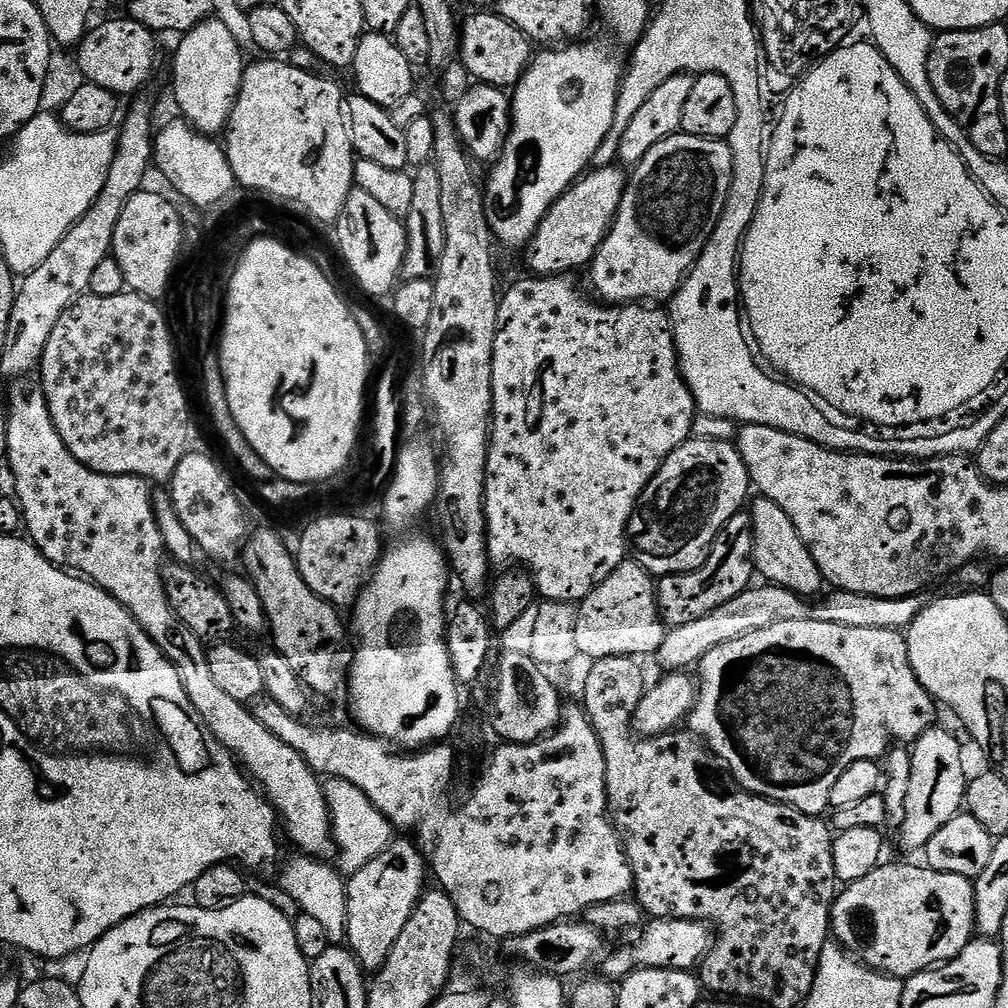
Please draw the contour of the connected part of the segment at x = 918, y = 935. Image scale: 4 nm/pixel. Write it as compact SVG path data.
M881 863L879 868L870 870L866 878L858 878L853 884L844 884L839 889L836 901L832 904L832 926L831 935L835 943L839 944L849 956L857 959L866 967L872 968L876 972L883 972L886 976L895 976L897 978L907 978L916 976L920 972L926 972L929 968L939 968L941 964L946 964L954 959L968 944L971 944L976 932L976 890L973 881L958 874L942 874L938 870L916 864L888 864Z

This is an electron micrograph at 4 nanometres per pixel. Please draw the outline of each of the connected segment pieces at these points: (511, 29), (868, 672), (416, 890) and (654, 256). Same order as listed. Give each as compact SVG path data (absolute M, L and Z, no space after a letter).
M476 10L459 25L458 60L473 81L505 90L515 89L534 55L533 41L518 26L506 22L492 10Z
M795 620L794 622L774 622L774 626L766 626L766 630L754 630L754 634L746 634L742 638L734 638L734 642L722 642L722 646L714 646L714 650L710 650L710 654L706 654L706 658L702 658L698 665L698 691L696 694L696 705L692 708L690 715L691 731L709 748L712 753L720 757L725 768L732 773L732 777L740 783L747 792L752 792L755 796L765 796L767 800L776 800L780 804L790 806L794 810L798 810L807 816L817 818L823 817L830 808L830 790L834 790L834 782L838 782L838 778L842 778L842 774L846 770L850 770L850 766L854 766L854 762L862 762L863 760L879 761L888 755L890 751L890 743L888 744L888 736L892 742L915 742L920 739L920 735L927 732L929 728L937 723L936 708L937 701L932 699L930 693L922 686L922 682L918 682L918 678L914 674L914 666L910 666L910 654L908 653L908 637L903 631L895 632L894 630L854 630L846 626L838 626L834 622L822 622L821 620Z
M393 839L388 848L366 866L347 877L348 931L346 944L365 973L375 974L386 962L398 934L406 930L410 914L426 891L424 879L429 879L423 852L411 839Z
M677 134L658 142L631 173L612 229L590 265L591 291L609 306L671 301L714 234L731 185L732 149L725 141Z

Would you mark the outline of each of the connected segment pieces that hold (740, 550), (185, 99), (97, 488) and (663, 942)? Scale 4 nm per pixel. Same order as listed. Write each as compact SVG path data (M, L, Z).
M742 510L730 518L730 522L720 531L719 538L712 544L712 552L706 562L693 572L679 572L676 576L659 577L656 585L656 605L660 608L660 619L665 625L677 628L686 626L686 622L698 622L710 614L710 610L718 610L718 606L726 606L730 598L738 598L753 583L754 565L754 522L751 511Z
M216 19L203 20L201 24L188 29L179 37L180 45L177 46L176 57L172 60L172 84L170 84L170 91L177 96L181 117L200 134L211 138L219 137L219 132L221 131L221 135L228 127L228 119L240 93L246 67L244 52L240 49L231 26Z
M16 382L11 385L12 393L6 397L8 405L8 437L6 438L6 446L8 447L6 459L8 464L12 467L12 476L16 479L16 493L15 499L20 505L20 514L22 517L23 527L26 529L27 539L31 540L32 544L39 552L43 554L52 564L58 565L59 568L71 570L73 573L79 574L83 579L92 581L97 584L103 592L110 594L117 600L129 614L136 619L140 629L149 636L158 646L158 650L162 650L162 654L174 666L174 670L178 670L178 678L182 678L182 686L186 690L186 698L190 698L190 702L194 706L194 710L200 716L200 721L204 723L205 729L224 747L227 752L234 757L236 763L244 769L245 773L258 785L259 791L262 793L265 800L271 804L272 809L275 810L279 823L282 825L282 832L289 836L298 847L300 852L305 857L313 858L328 858L326 856L333 855L334 841L332 830L331 810L327 806L327 798L324 797L324 785L321 777L317 776L312 771L312 767L308 765L306 760L298 754L298 750L291 749L286 746L286 742L282 742L279 738L274 738L274 734L270 734L270 730L266 730L266 726L262 726L262 722L258 722L258 718L254 718L254 714L249 708L249 705L238 702L234 698L229 698L226 693L221 690L214 682L214 677L210 674L210 662L208 661L208 653L206 651L205 641L199 640L193 632L186 626L182 626L182 622L174 614L174 610L170 610L170 602L166 598L166 590L162 582L162 565L166 560L166 553L162 534L159 533L159 524L156 521L155 510L152 506L153 489L150 487L149 481L143 480L140 476L107 476L106 474L98 474L94 470L90 470L86 466L82 466L82 462L78 462L78 458L74 458L74 454L70 454L70 450L66 450L66 446L62 442L62 438L58 438L58 430L54 430L54 422L50 418L50 410L46 406L46 398L44 397L44 390L36 382Z
M656 918L651 923L639 933L641 936L633 944L628 944L617 952L609 951L603 957L602 972L607 979L619 982L640 968L674 968L691 971L699 965L711 947L712 934L703 921Z

